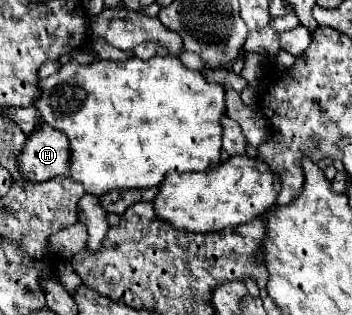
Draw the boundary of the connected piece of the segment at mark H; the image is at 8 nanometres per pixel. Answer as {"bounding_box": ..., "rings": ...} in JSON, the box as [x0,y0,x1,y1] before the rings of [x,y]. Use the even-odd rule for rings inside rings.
{"bounding_box":[19,124,69,182],"rings":[[[41,124],[27,138],[25,150],[19,154],[19,168],[29,182],[47,182],[55,176],[69,178],[69,142],[67,136],[47,124]]]}

